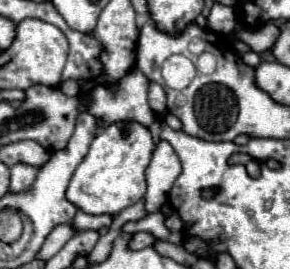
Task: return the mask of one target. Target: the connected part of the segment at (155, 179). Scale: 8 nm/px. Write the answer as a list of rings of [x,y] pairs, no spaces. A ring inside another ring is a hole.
[[[161,140],[145,170],[147,192],[145,192],[143,202],[145,202],[147,214],[157,212],[167,202],[167,194],[179,174],[181,174],[181,162],[179,162],[175,150],[171,148],[169,142]]]

